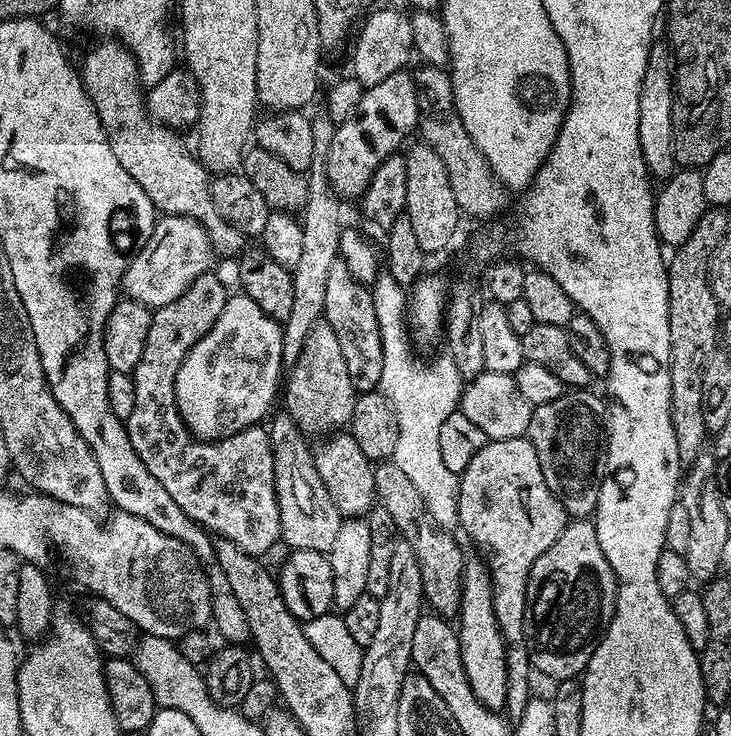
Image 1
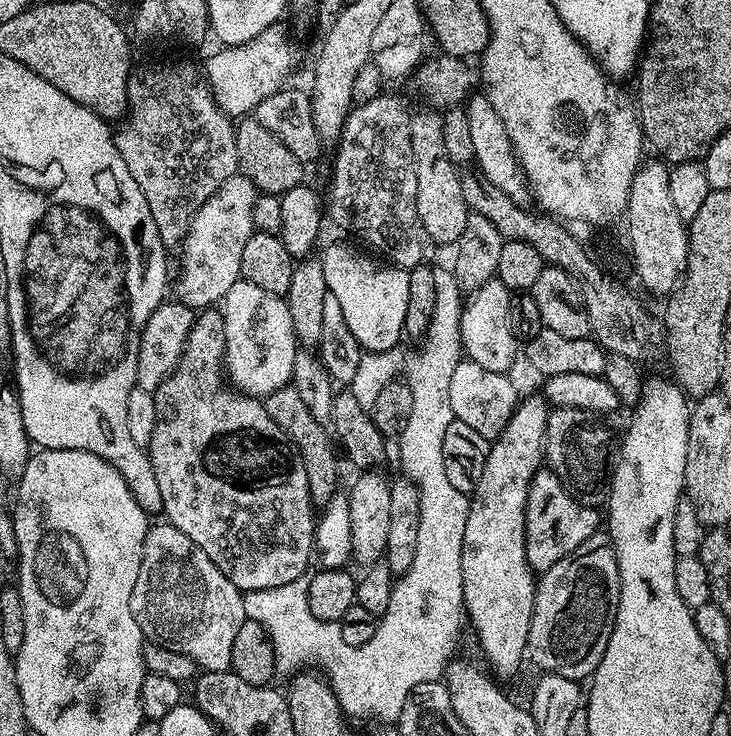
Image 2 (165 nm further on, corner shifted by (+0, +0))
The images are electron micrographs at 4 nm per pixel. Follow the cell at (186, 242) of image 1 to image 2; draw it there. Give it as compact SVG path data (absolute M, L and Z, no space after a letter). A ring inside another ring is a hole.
M237 174L226 178L226 182L196 211L192 217L188 234L183 237L184 244L184 269L180 272L180 281L175 281L175 299L179 303L187 304L193 310L203 310L217 302L223 301L224 296L234 286L236 280L241 279L240 267L242 266L242 249L246 246L246 238L253 234L252 206L256 201L258 189L247 176Z

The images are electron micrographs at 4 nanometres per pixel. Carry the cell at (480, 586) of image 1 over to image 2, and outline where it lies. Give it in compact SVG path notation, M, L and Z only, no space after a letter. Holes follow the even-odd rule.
M543 395L528 396L519 401L514 410L514 414L510 418L510 422L506 422L506 426L502 430L502 434L491 441L488 449L488 457L486 458L486 467L482 469L482 478L478 478L478 486L470 494L468 501L468 517L466 518L466 534L462 534L462 586L464 587L464 611L467 619L472 619L472 628L476 631L476 636L480 639L480 648L484 651L486 659L492 663L491 671L497 677L512 676L520 668L520 663L526 660L526 649L528 646L528 635L530 634L530 618L534 610L534 598L536 597L537 577L534 575L531 566L528 565L528 555L526 554L526 546L524 545L524 510L528 505L528 483L532 481L534 474L542 467L544 460L544 435L546 434L546 422L550 405Z

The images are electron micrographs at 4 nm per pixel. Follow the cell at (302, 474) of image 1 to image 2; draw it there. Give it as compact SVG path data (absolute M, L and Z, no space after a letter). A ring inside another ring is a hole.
M285 386L274 390L269 396L263 397L262 403L266 414L270 414L270 418L274 418L274 422L278 422L280 429L287 436L291 436L292 443L296 445L300 452L302 462L306 466L306 482L313 505L323 506L328 504L330 498L338 490L338 484L336 484L337 449L334 447L329 431L327 434L324 430L325 425L316 420L314 414L310 414L310 410L306 410L306 402L302 402L298 390L294 387ZM332 444L334 449L332 449Z

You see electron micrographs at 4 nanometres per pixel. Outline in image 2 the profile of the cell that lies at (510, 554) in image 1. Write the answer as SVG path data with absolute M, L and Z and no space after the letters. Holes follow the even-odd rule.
M540 467L528 483L528 505L524 510L524 545L533 573L543 574L593 536L602 524L601 513L599 516L596 511L593 505L576 499L551 468Z

